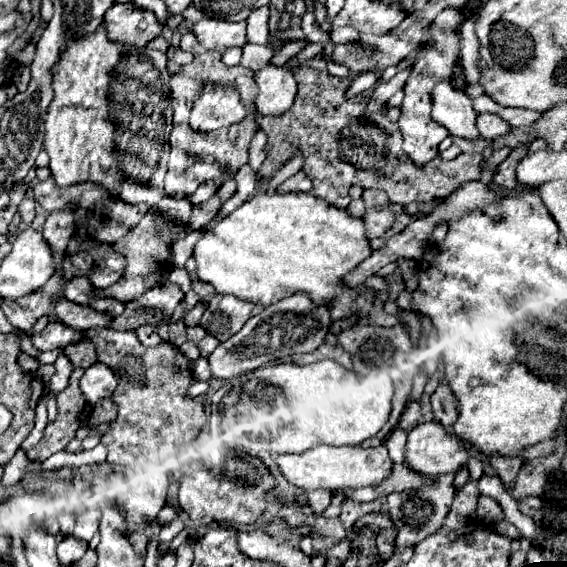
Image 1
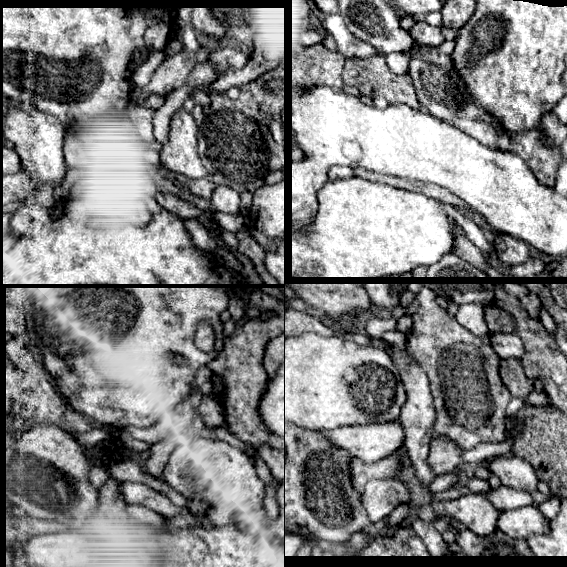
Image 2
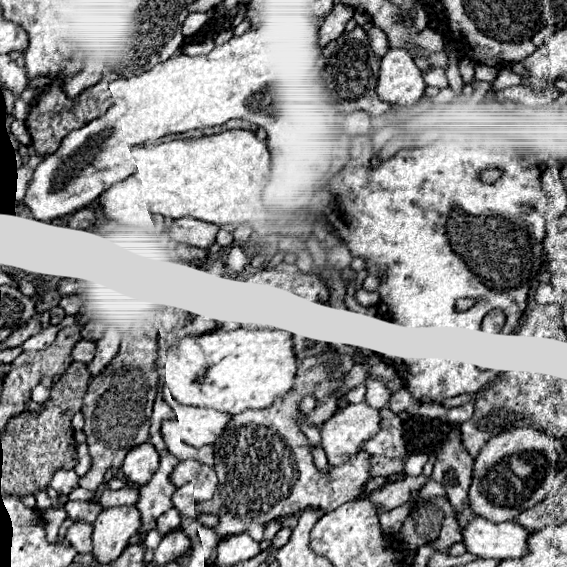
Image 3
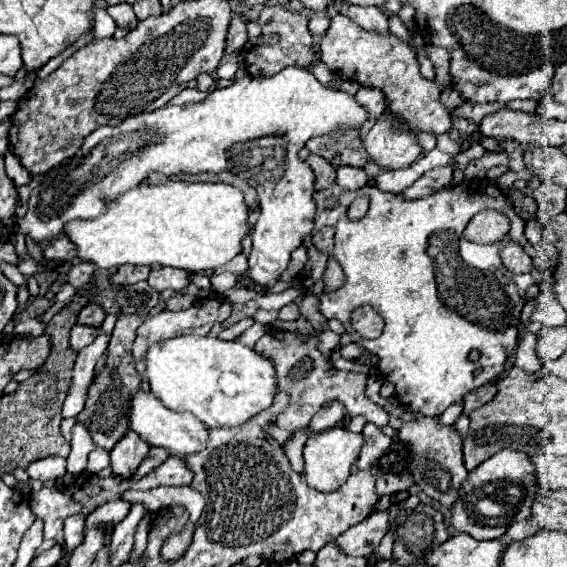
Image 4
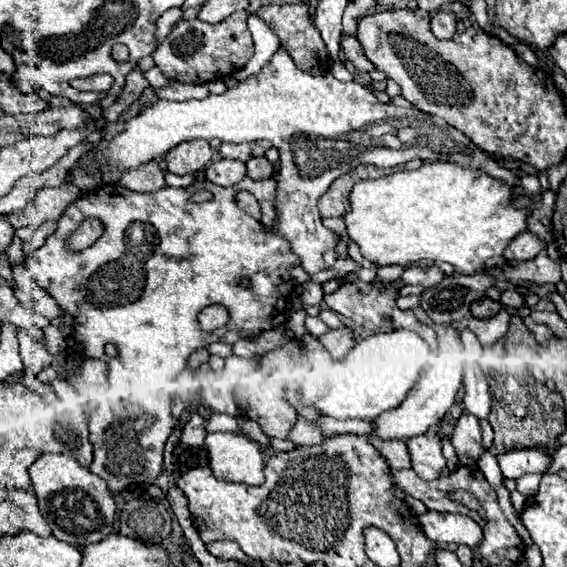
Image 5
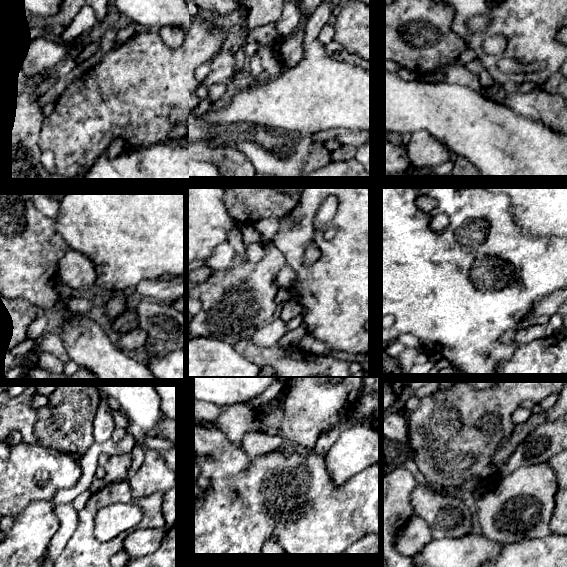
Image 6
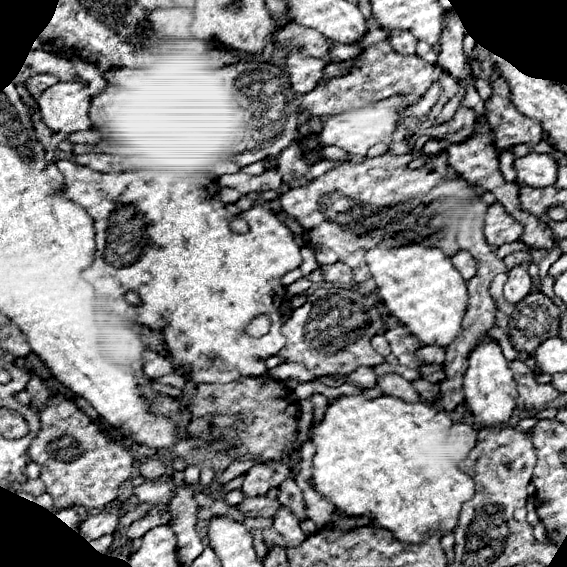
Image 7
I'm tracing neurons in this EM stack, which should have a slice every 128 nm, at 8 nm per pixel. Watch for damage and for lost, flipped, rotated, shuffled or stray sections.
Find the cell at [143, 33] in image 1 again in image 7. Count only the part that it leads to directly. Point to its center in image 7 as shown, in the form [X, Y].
[276, 563]

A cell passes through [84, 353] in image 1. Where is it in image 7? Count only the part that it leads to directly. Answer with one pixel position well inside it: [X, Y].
[435, 372]

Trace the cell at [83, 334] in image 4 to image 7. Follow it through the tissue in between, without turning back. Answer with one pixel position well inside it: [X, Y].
[434, 353]

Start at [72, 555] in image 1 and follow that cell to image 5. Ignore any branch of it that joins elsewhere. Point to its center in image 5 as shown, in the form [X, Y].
[451, 528]

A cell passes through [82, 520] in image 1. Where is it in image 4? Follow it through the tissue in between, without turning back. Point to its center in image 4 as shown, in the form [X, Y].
[48, 469]

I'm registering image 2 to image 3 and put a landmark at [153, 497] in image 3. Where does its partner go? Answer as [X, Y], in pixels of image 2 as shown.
[434, 489]

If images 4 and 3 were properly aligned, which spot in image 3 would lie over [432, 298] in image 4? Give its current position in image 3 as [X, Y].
[441, 242]

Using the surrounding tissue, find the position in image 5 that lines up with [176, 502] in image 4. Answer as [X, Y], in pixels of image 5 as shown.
[380, 503]

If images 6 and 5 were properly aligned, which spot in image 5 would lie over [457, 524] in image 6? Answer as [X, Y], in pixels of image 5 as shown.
[147, 519]

